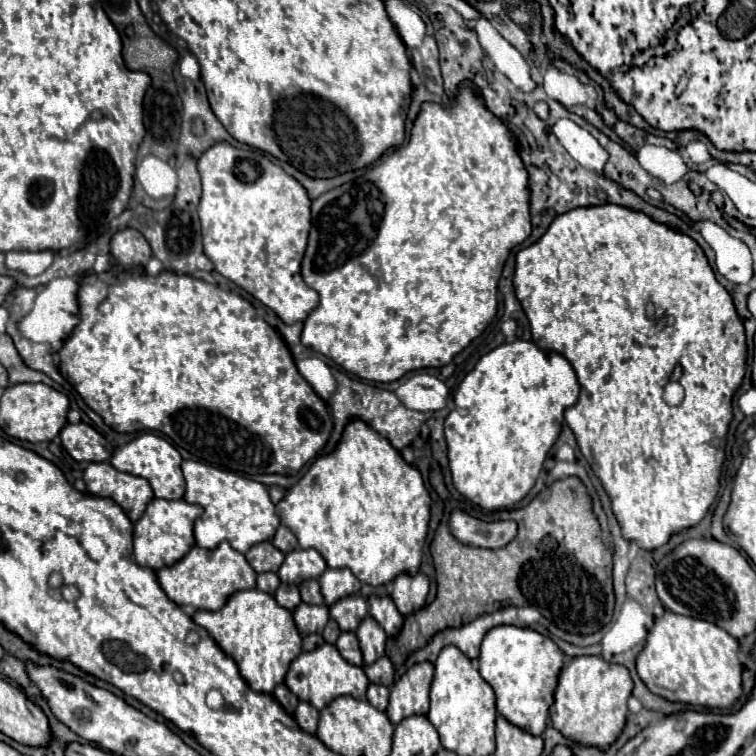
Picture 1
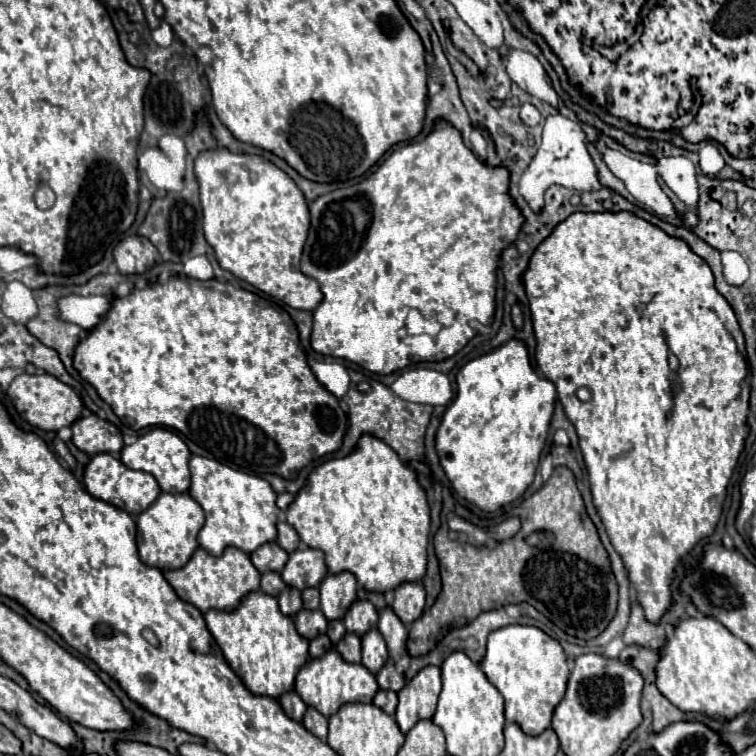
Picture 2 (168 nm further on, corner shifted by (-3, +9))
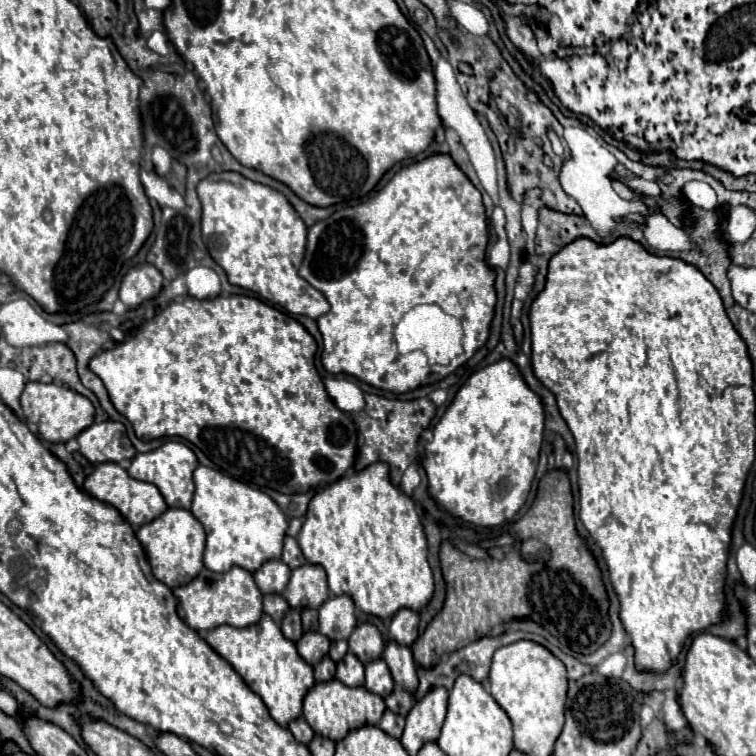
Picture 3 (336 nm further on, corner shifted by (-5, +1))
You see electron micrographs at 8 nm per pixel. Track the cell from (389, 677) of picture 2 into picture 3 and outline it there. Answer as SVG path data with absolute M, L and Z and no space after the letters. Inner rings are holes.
M396 686L396 688L392 690L392 694L388 694L388 696L384 698L384 702L386 702L386 708L388 708L388 710L396 710L398 714L404 714L404 716L406 716L408 710L412 708L414 698L412 698L412 694L410 694L408 690Z

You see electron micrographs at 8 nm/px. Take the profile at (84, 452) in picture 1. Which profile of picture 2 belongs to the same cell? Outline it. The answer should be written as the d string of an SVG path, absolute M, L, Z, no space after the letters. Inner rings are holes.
M96 414L76 420L72 424L72 434L72 442L76 444L76 448L90 456L100 452L120 452L124 446L120 430L112 422L102 420Z

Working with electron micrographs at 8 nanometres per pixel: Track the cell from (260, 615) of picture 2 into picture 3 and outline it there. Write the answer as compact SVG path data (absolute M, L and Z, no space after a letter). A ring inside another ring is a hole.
M264 614L258 624L246 628L216 626L206 634L206 642L240 674L250 690L262 698L270 716L280 726L286 726L296 714L302 714L302 698L308 688L314 686L312 666L298 654L296 644L282 634L280 626L268 614Z

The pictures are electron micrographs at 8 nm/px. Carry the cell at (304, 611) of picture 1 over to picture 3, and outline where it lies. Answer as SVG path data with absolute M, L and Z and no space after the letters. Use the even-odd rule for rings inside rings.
M304 632L302 638L296 642L298 646L298 654L308 662L308 664L316 664L324 654L328 654L330 648L330 640L320 634L320 632Z

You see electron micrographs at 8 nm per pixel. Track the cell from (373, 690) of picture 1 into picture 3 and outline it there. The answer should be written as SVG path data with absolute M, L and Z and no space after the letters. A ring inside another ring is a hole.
M386 710L380 724L378 724L386 734L394 736L394 738L400 738L402 730L404 730L404 716L392 712L392 710Z

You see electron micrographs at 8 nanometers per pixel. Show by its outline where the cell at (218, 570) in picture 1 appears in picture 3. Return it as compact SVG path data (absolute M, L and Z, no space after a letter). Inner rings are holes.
M232 566L228 572L212 572L204 568L192 582L174 588L176 598L180 600L180 608L184 610L184 620L198 632L208 632L220 624L230 626L252 626L262 616L262 592L258 590L252 572L240 566Z

